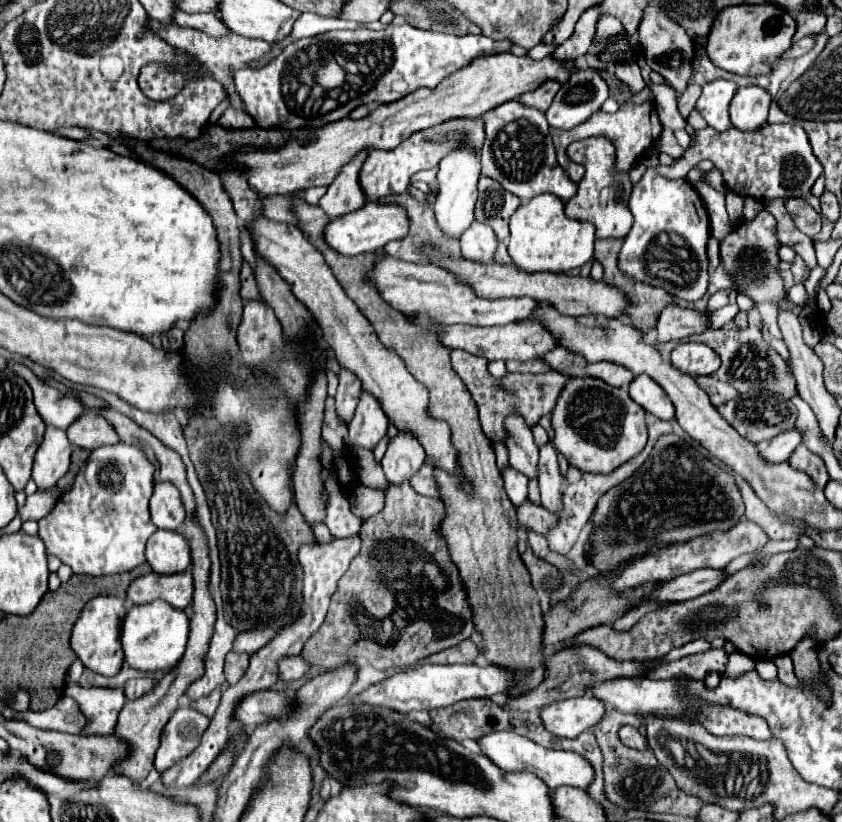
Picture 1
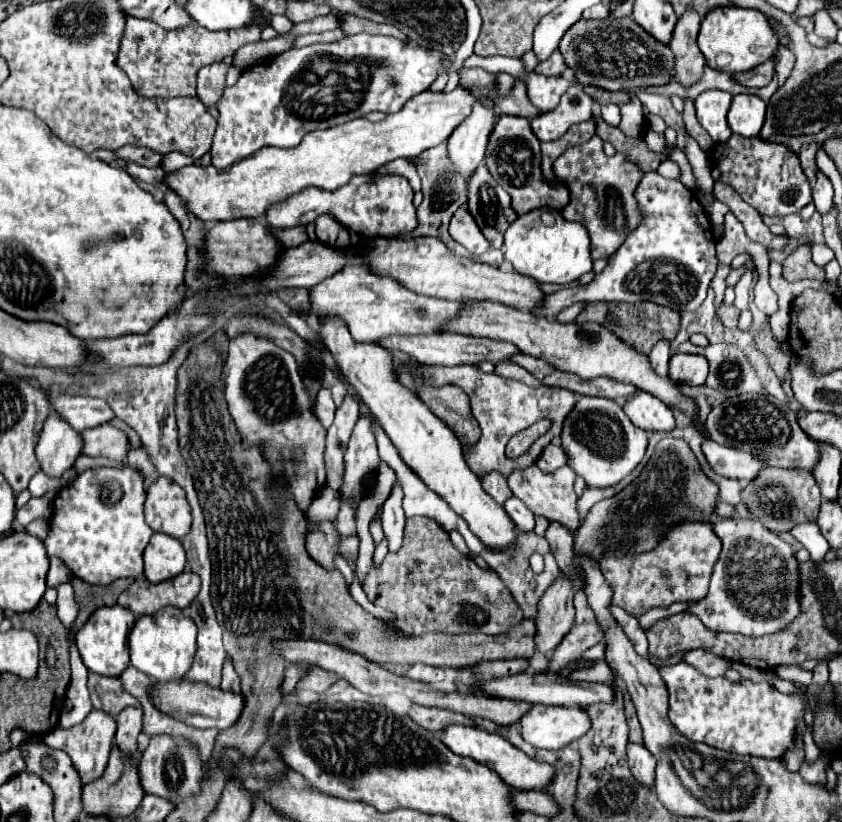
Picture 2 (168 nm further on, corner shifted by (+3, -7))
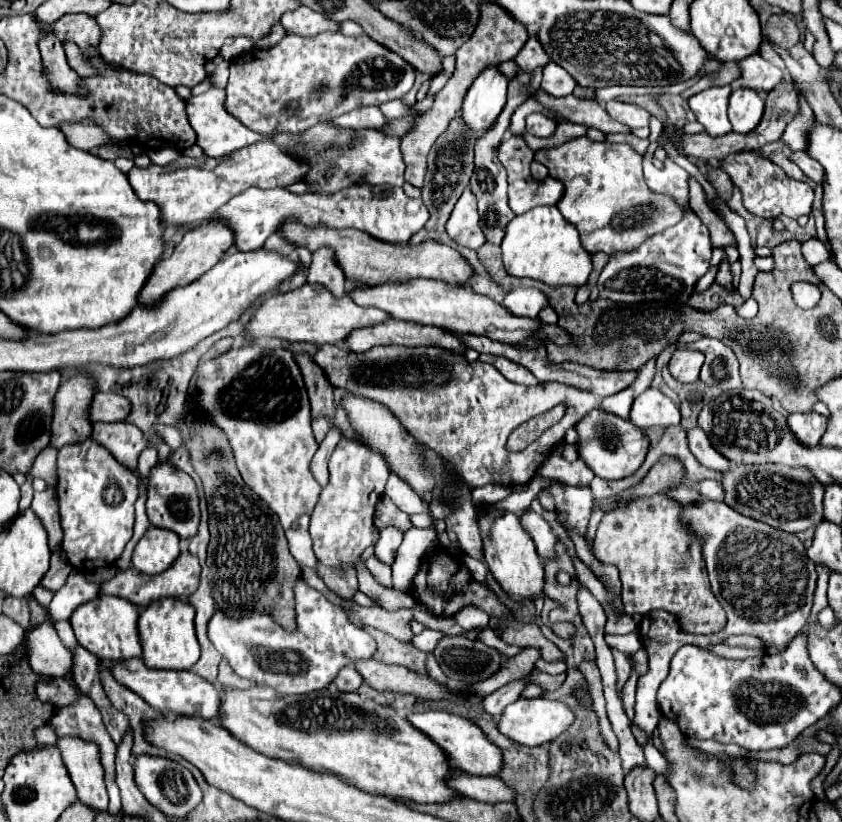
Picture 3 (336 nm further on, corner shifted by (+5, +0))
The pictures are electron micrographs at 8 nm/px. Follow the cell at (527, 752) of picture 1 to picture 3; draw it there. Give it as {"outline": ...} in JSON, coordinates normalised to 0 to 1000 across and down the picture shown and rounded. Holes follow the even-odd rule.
{"outline":[[[502,865],[486,870],[483,877],[529,914],[536,938],[548,938],[557,943],[590,943],[595,938],[595,914],[586,904],[581,904],[571,887],[557,875],[529,865]]]}

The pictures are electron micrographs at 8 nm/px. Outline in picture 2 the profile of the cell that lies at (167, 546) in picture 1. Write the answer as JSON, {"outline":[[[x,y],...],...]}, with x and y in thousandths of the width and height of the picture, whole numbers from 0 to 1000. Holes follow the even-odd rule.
{"outline":[[[182,650],[172,674],[172,703],[182,710],[208,703],[210,698],[215,698],[220,693],[220,669],[215,664],[215,659],[205,652],[198,650]]]}

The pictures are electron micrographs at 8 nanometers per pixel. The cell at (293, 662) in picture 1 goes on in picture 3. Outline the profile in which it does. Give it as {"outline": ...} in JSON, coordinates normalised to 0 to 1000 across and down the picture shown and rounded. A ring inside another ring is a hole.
{"outline":[[[410,811],[403,816],[400,826],[398,826],[398,836],[403,841],[414,841],[414,843],[422,843],[431,831],[431,824],[426,821],[426,816],[422,811]]]}

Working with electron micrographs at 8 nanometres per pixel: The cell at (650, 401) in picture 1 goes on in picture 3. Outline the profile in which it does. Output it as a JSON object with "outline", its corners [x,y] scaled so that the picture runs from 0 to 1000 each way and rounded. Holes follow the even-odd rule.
{"outline":[[[771,471],[766,478],[761,478],[754,485],[749,495],[749,512],[761,522],[797,519],[797,517],[806,517],[809,505],[806,505],[806,495],[795,483]]]}

